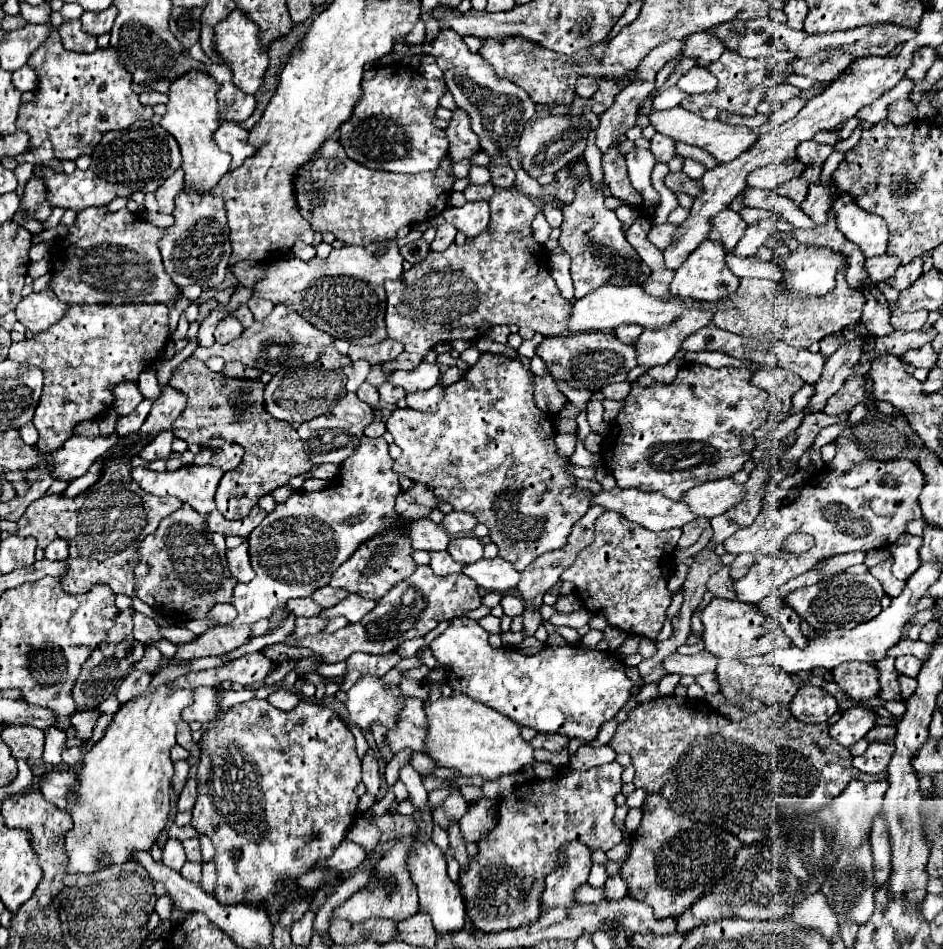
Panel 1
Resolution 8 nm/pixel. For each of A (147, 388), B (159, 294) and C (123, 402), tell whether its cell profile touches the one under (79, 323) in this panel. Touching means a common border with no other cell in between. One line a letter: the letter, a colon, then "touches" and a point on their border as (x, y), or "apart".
A: touches (142, 371)
B: touches (120, 304)
C: touches (113, 390)

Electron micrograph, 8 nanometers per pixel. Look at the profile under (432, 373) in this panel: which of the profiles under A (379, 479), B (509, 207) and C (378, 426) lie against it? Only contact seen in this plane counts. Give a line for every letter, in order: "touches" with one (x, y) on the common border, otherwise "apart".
A: apart
B: touches (407, 370)
C: apart

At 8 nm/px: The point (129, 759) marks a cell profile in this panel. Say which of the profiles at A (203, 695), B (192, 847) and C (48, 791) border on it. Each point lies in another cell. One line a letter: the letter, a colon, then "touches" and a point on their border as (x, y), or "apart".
A: touches (187, 705)
B: apart
C: touches (70, 789)

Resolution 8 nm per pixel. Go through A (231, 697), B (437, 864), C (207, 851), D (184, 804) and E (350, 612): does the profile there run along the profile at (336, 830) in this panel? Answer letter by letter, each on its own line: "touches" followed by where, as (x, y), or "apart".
A: touches (237, 704)
B: apart
C: touches (211, 842)
D: touches (196, 794)
E: apart

